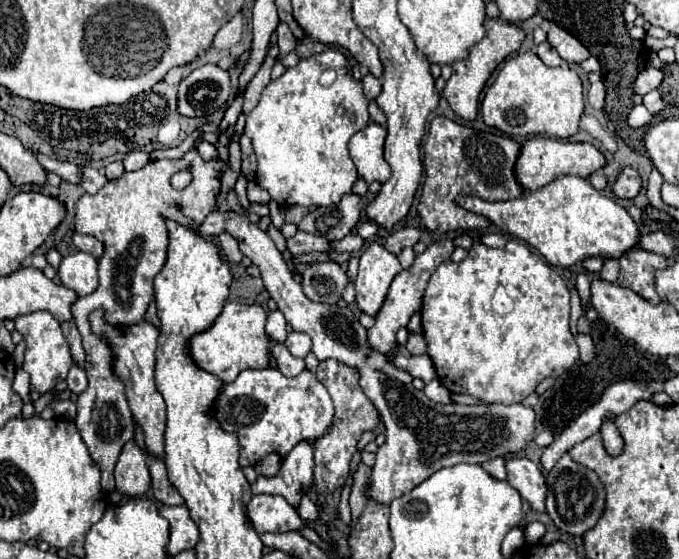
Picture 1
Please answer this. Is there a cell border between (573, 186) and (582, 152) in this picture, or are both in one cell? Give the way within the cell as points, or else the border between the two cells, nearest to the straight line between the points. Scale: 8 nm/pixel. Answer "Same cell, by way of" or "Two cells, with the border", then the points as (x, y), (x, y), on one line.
Two cells, with the border (523, 192), (541, 189), (544, 185), (564, 175), (588, 178)

